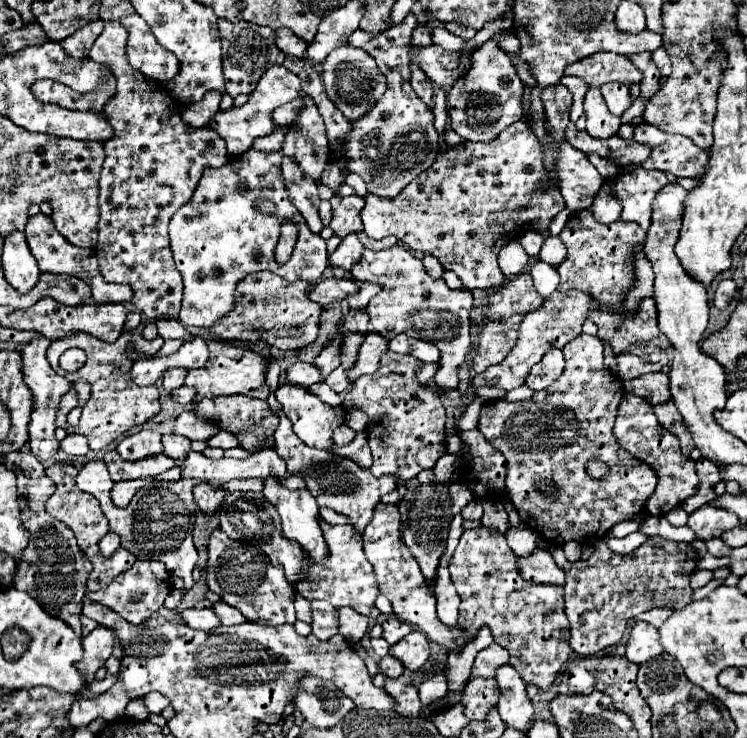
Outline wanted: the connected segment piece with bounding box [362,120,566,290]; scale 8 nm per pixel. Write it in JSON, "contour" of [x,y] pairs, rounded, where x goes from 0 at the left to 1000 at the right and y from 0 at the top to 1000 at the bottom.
{"contour":[[[688,165],[688,171],[680,171],[664,190],[653,195],[624,192],[616,201],[600,201],[600,206],[589,206],[584,220],[525,271],[501,268],[498,263],[493,263],[490,279],[485,285],[487,314],[501,325],[530,320],[533,328],[544,336],[565,344],[578,344],[581,350],[586,350],[594,366],[605,366],[608,371],[613,371],[621,390],[627,393],[667,390],[675,379],[664,355],[672,333],[696,322],[707,312],[723,314],[734,309],[739,295],[752,282],[758,282],[752,263],[747,263],[747,255],[736,255],[731,260],[715,257],[731,238],[731,233],[720,222],[701,225],[701,184],[707,182],[715,184],[712,176],[707,176],[704,165]]]}

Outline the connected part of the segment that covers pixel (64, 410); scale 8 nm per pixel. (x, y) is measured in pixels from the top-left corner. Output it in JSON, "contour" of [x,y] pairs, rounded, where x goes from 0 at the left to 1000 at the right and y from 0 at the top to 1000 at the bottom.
{"contour":[[[94,526],[94,531],[88,531],[83,539],[80,539],[80,550],[78,550],[78,561],[75,561],[75,577],[83,580],[83,572],[86,566],[91,564],[91,558],[102,550],[102,528]]]}

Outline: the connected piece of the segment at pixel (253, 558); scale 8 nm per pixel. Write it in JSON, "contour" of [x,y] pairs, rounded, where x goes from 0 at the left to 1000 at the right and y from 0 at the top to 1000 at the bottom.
{"contour":[[[297,718],[284,721],[278,737],[278,767],[276,767],[278,791],[289,791],[289,802],[300,810],[303,818],[319,824],[329,840],[356,848],[394,846],[394,797],[383,789],[378,767],[364,767],[356,762],[356,753],[332,743],[321,732],[308,732]]]}

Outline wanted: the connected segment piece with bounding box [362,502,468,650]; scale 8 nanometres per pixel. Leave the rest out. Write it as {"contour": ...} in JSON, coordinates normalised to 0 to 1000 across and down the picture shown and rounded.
{"contour":[[[506,680],[506,686],[501,688],[501,702],[490,713],[485,726],[487,726],[487,748],[490,748],[495,764],[501,767],[501,775],[503,775],[506,797],[522,813],[530,837],[535,837],[544,846],[560,848],[578,870],[584,870],[592,878],[605,881],[605,878],[621,875],[627,870],[624,856],[616,854],[616,848],[597,851],[586,840],[584,813],[573,799],[573,791],[570,791],[565,775],[562,775],[562,767],[554,759],[554,753],[549,751],[549,745],[544,743],[544,737],[535,734],[538,729],[535,729],[535,694],[533,694],[533,686]]]}

